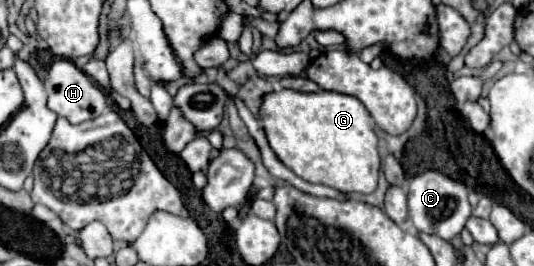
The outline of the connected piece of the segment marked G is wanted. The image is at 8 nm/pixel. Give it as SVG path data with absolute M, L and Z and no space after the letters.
M279 89L263 95L259 107L259 119L263 123L267 141L281 163L285 163L297 177L309 183L331 185L343 193L373 193L377 189L379 177L379 153L377 153L377 135L373 131L373 119L365 105L351 95L335 91L315 91L303 93L295 89Z

